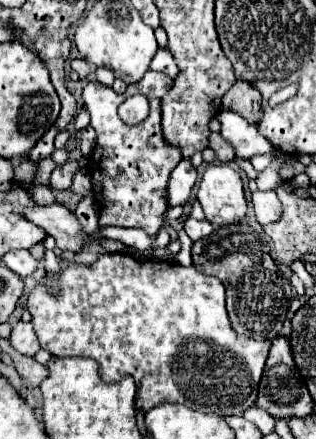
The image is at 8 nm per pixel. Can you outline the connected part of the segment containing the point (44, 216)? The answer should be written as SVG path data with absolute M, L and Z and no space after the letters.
M51 204L51 206L35 206L29 208L25 212L27 220L31 220L33 224L41 226L49 236L55 238L57 248L59 250L71 250L71 252L79 252L87 242L91 242L91 238L101 240L105 238L101 232L97 234L85 234L77 216L61 206L61 204Z

